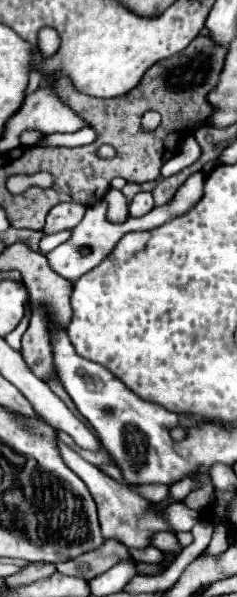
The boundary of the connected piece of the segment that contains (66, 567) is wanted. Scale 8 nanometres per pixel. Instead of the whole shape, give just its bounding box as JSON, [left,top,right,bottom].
[56,539,130,579]

